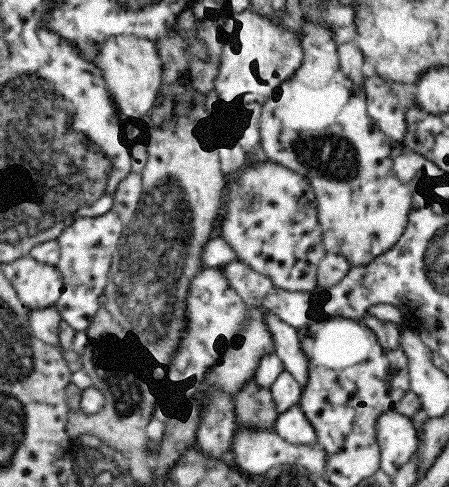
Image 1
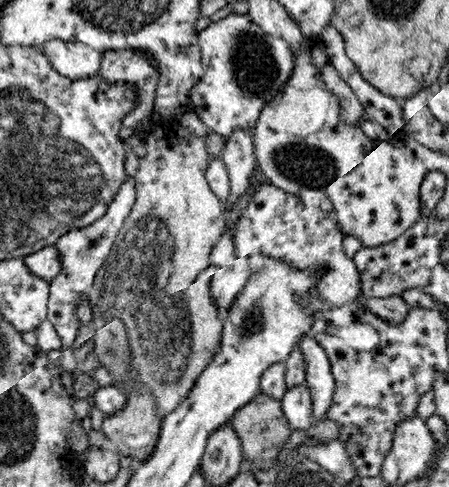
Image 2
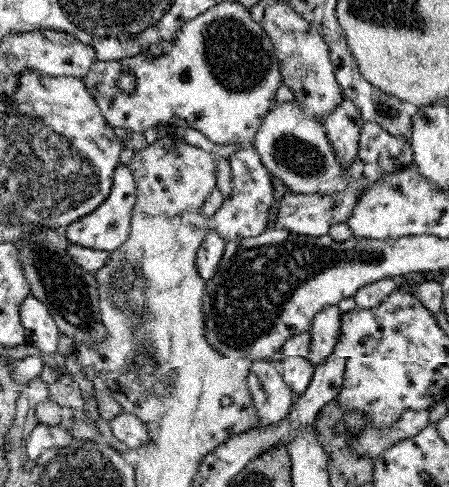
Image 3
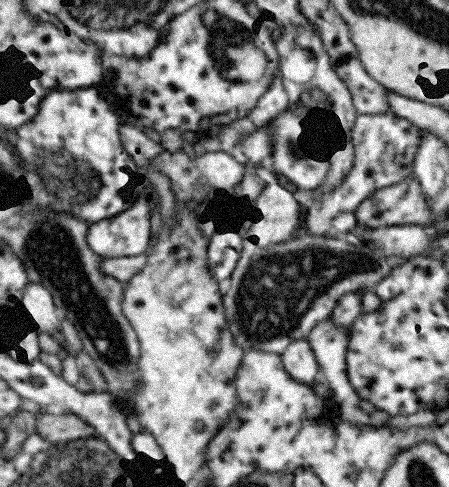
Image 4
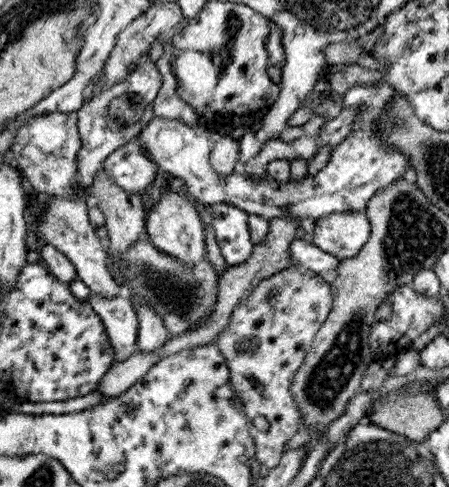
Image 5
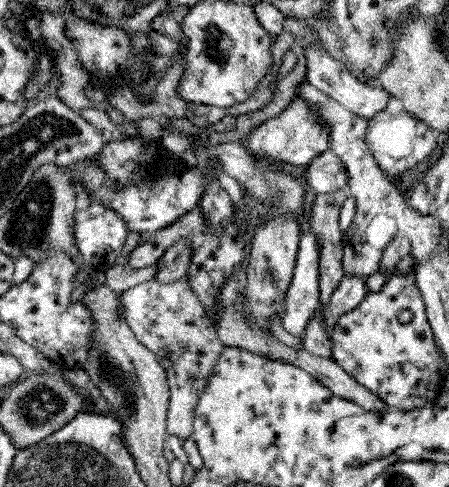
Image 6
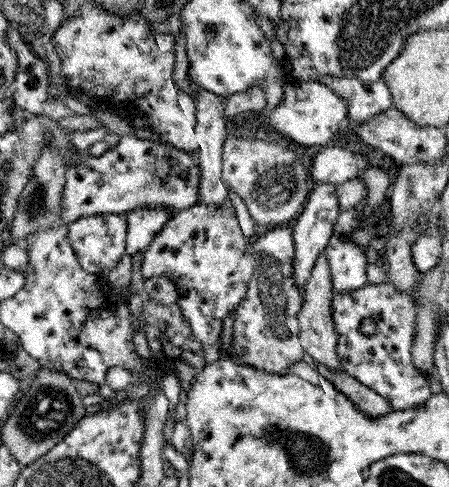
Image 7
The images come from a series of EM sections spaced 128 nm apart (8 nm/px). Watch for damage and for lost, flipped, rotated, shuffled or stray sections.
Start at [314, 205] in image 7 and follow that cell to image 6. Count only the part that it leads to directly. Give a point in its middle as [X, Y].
[302, 298]

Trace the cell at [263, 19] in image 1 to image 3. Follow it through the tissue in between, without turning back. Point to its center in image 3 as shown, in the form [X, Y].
[218, 78]

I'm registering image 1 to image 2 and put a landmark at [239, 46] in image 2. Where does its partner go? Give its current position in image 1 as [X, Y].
[250, 38]

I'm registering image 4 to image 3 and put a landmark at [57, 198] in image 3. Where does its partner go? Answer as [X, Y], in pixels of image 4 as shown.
[74, 203]

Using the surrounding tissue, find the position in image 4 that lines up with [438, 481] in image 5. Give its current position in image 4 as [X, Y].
[18, 486]

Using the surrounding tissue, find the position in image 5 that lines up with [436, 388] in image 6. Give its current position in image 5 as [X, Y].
[12, 388]

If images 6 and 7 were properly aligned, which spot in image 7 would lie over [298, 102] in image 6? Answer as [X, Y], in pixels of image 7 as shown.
[295, 94]

